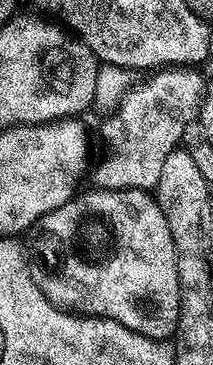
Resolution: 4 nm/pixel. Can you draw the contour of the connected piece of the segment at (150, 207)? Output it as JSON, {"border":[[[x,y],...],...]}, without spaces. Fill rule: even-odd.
{"border":[[[82,191],[80,194],[74,195],[73,199],[68,200],[63,206],[59,206],[59,210],[51,210],[51,214],[43,214],[37,219],[37,223],[28,237],[28,239],[30,238],[28,247],[31,249],[32,259],[35,261],[35,267],[32,269],[34,280],[53,304],[58,304],[78,314],[102,316],[108,320],[114,320],[152,340],[168,341],[177,331],[181,313],[181,287],[179,286],[179,266],[177,265],[175,242],[171,238],[171,226],[167,226],[167,218],[163,218],[163,210],[148,191],[92,191],[85,193]]]}

